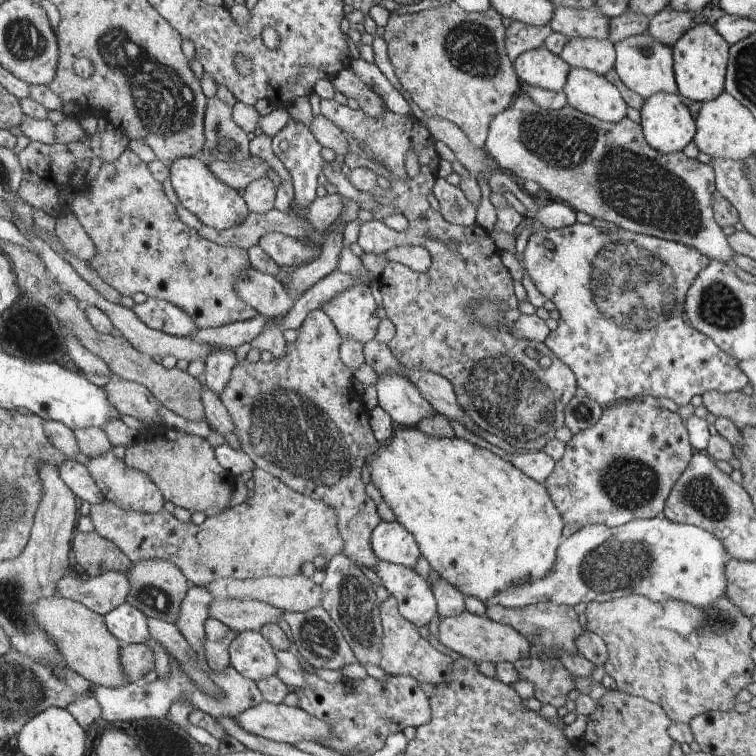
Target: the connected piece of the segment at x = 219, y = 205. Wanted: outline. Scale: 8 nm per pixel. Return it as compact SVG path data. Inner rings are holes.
M199 156L178 157L170 163L171 183L181 204L195 214L203 225L224 230L246 220L248 216L246 199L215 175L207 160Z

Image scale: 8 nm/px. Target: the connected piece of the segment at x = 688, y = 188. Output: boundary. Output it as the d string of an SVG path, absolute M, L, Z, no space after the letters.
M519 90L514 100L511 102L511 105L493 118L487 134L486 154L488 154L490 160L496 162L504 171L509 172L517 181L523 182L529 180L537 182L544 190L548 190L548 192L554 196L554 200L555 198L562 198L562 200L566 200L566 202L578 212L586 212L586 214L590 214L593 218L600 218L600 220L612 222L612 224L616 224L618 228L624 229L625 231L681 242L705 254L710 260L716 259L731 263L732 255L735 252L729 247L727 236L722 232L722 227L716 223L714 214L712 213L712 200L710 200L710 198L712 198L712 194L717 190L713 168L710 164L705 165L700 163L697 159L689 158L682 150L676 151L675 153L662 154L659 150L653 149L645 139L640 123L636 124L636 122L630 120L627 116L620 122L611 123L601 121L599 118L593 117L592 115L584 114L568 104L558 110L543 109L526 93Z

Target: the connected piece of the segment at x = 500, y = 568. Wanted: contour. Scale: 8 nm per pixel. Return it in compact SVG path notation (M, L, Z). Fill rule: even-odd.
M395 427L392 436L371 454L369 463L371 483L380 490L383 501L394 511L396 521L415 535L416 542L419 542L420 545L420 552L428 560L432 570L455 586L463 595L475 597L484 604L484 600L492 598L494 594L505 592L506 589L511 589L516 585L540 580L554 570L559 544L564 538L562 528L564 528L565 522L562 520L546 485L530 478L510 461L503 460L490 450L462 438L455 436L452 438L431 437L415 427Z

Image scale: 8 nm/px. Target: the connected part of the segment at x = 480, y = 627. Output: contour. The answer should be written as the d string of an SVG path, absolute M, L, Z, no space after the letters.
M464 611L455 617L443 617L439 622L437 640L444 646L476 662L512 663L527 660L532 654L531 643L515 627L496 622L486 615L478 616Z

